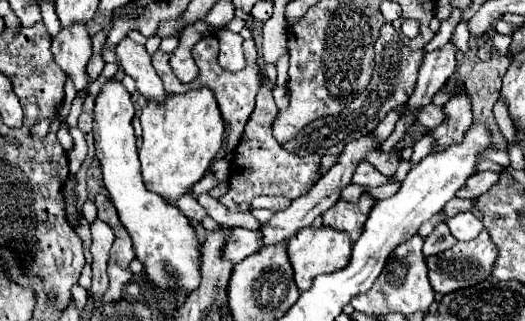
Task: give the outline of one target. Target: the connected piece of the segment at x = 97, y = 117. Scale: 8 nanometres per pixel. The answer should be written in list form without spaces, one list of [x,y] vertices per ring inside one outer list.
[[[114,77],[104,81],[94,107],[96,157],[104,173],[104,185],[118,209],[122,225],[132,237],[136,257],[142,261],[148,281],[166,295],[174,297],[178,305],[184,305],[190,293],[200,285],[200,241],[190,219],[176,205],[162,201],[162,197],[144,187],[132,117],[134,105],[126,87]]]

